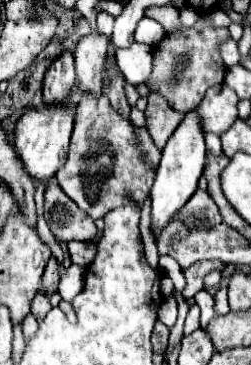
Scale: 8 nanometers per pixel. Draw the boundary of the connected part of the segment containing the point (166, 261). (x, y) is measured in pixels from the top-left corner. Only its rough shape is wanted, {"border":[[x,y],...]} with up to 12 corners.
{"border":[[169,255],[159,257],[159,269],[171,277],[175,291],[185,289],[183,271]]}

